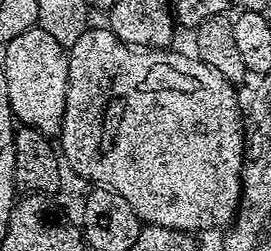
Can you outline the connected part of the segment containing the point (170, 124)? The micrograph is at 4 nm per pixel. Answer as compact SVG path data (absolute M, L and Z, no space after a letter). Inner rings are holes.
M88 28L69 48L67 55L67 95L65 96L65 116L63 128L57 135L62 157L79 175L80 179L91 181L95 186L105 186L107 189L125 196L129 200L129 208L137 212L144 223L164 226L165 228L196 232L195 230L211 230L214 226L226 227L234 219L239 201L235 198L235 178L143 178L147 174L147 130L227 130L231 126L231 95L237 92L236 87L221 72L217 72L209 64L200 62L198 57L187 54L174 54L171 48L136 48L125 44L110 29L95 30Z

